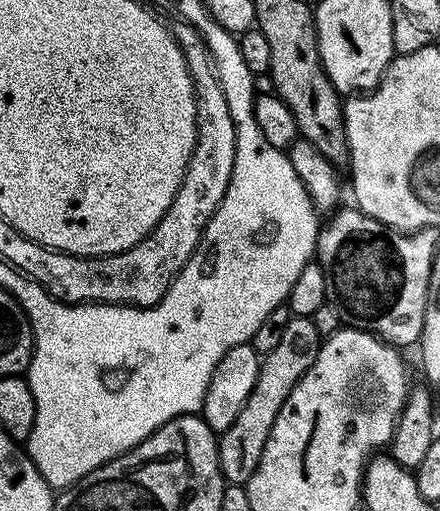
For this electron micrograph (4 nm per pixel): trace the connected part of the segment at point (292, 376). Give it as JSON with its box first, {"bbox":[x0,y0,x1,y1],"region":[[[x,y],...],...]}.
{"bbox":[217,315,322,484],"region":[[[290,315],[287,330],[283,330],[283,339],[271,350],[268,356],[261,357],[259,378],[255,378],[255,390],[247,398],[243,410],[235,417],[235,422],[220,433],[217,442],[219,466],[230,484],[244,484],[255,474],[255,466],[259,466],[259,458],[263,458],[263,446],[267,446],[267,438],[271,438],[271,426],[275,426],[275,418],[279,418],[279,410],[283,410],[283,402],[291,398],[291,390],[311,370],[315,358],[319,358],[322,336],[315,330],[312,316]]]}

